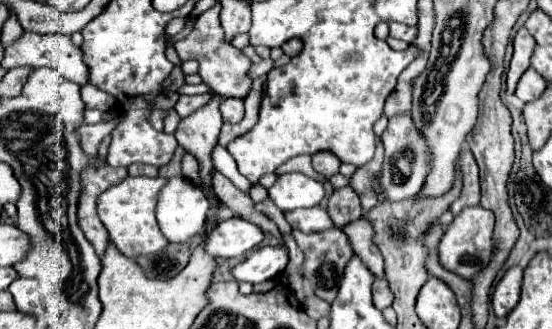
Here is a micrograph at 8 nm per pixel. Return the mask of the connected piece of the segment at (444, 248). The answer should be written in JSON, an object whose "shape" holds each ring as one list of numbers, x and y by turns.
{"shape":[[473,206,473,208,463,208,461,214,455,216,455,220,447,226,443,238,441,238,441,244,439,244,439,258,441,258,441,264,467,278,467,280,473,280,489,262,491,262,491,256,493,256,493,224,495,224,495,216,493,212,481,208,481,206]]}

